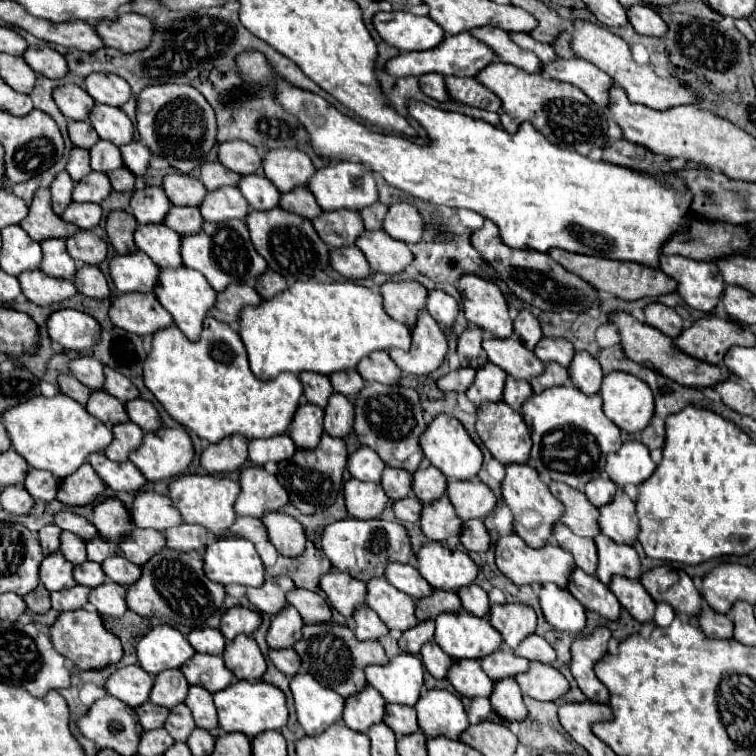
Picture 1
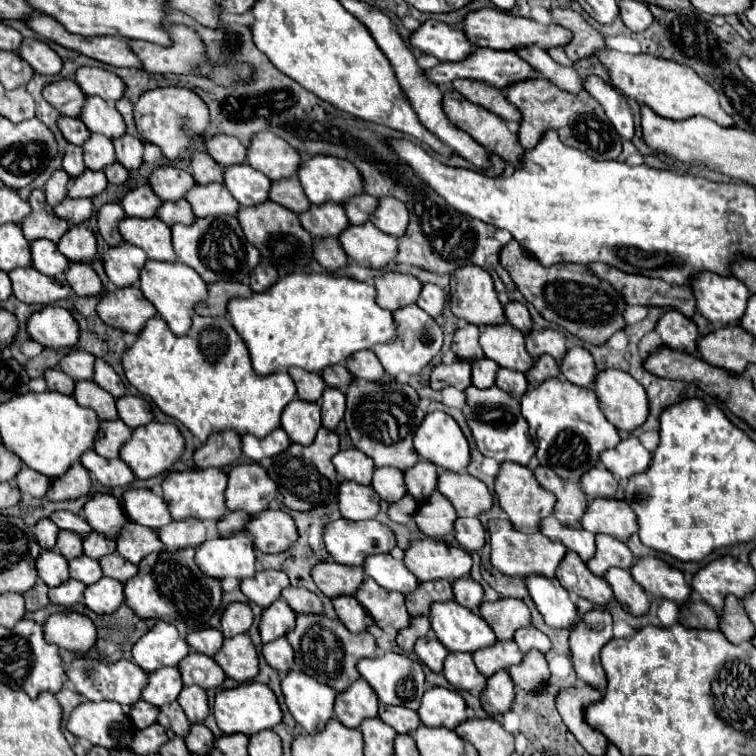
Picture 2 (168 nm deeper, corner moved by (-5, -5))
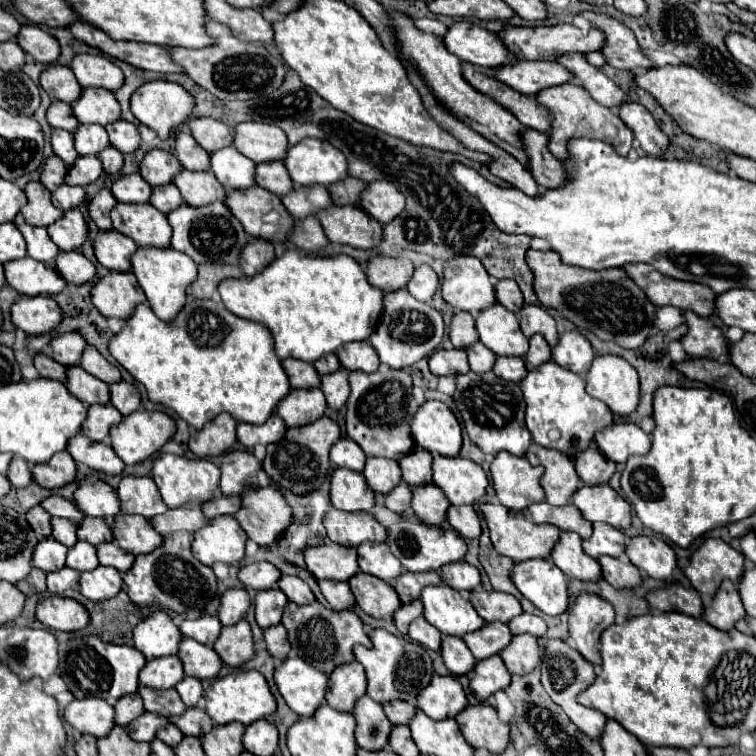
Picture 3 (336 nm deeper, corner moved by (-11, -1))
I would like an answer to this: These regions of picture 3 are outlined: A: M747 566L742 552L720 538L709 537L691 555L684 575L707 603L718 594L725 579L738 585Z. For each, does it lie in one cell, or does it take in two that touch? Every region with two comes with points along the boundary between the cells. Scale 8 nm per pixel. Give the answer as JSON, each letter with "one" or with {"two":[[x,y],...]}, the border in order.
{"A":"one"}

